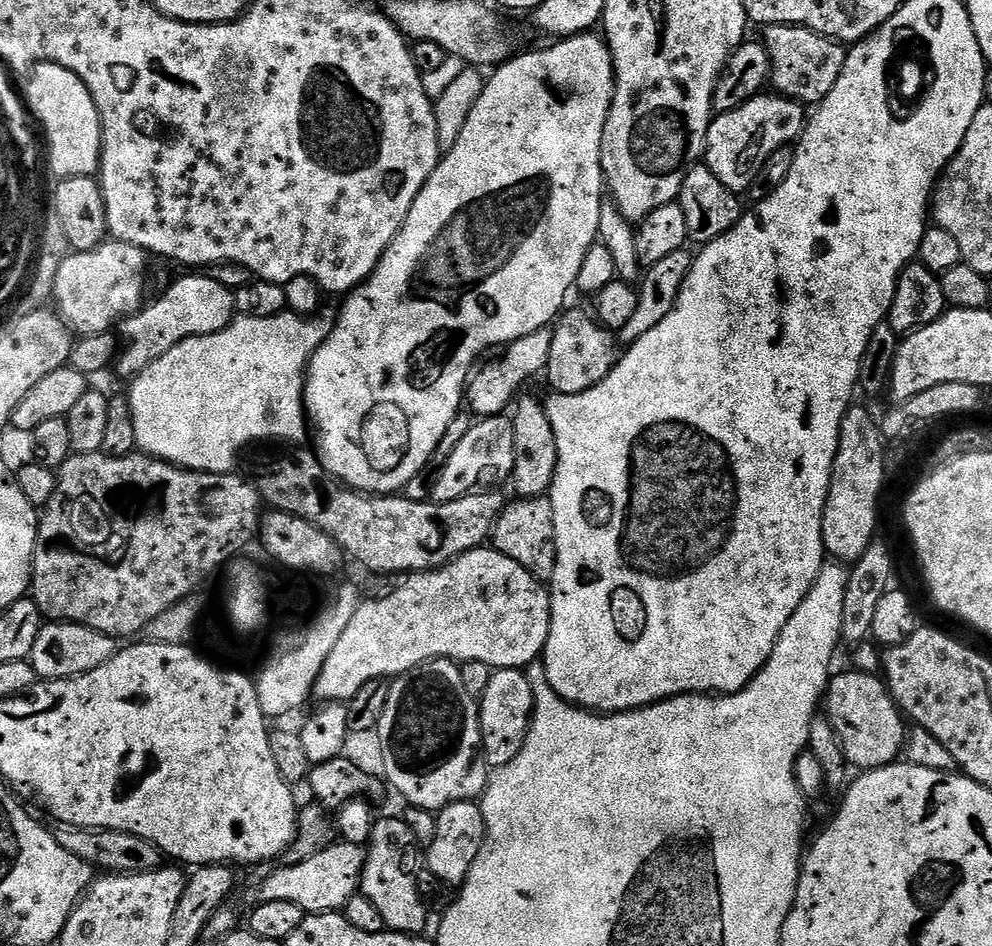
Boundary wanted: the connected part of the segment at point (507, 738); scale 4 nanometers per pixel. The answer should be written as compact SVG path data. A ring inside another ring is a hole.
M518 668L495 669L486 690L479 696L478 703L484 760L489 769L495 770L518 758L518 750L522 750L528 731L532 729L532 711L536 709L536 695L532 683L528 680L527 671Z

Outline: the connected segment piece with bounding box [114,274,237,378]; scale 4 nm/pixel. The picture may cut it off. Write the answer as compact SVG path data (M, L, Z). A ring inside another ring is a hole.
M208 274L188 275L192 276L174 281L152 305L149 303L141 307L139 312L133 312L131 316L125 316L119 321L118 336L122 347L114 361L115 371L120 371L127 378L135 378L139 372L146 370L146 366L162 358L166 350L174 350L178 342L221 332L227 324L232 323L237 315L233 289L228 289L222 281L212 276L204 276Z

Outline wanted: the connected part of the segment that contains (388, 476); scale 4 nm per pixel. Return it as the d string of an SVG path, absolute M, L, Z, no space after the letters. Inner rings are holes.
M591 31L581 32L579 36L566 36L549 44L552 45L541 52L513 55L511 60L504 61L491 73L493 76L487 77L478 102L474 102L474 110L470 110L470 118L466 118L466 126L462 126L462 134L458 134L458 142L454 142L454 146L441 155L440 165L430 174L418 198L414 198L414 206L410 206L410 214L402 230L384 251L372 275L345 299L349 300L345 302L344 309L339 309L332 333L323 340L308 363L304 407L314 440L316 436L314 451L326 471L341 484L347 484L358 492L399 493L415 476L425 471L424 467L429 467L438 442L442 442L442 434L446 434L446 426L454 422L456 413L465 403L468 382L477 367L476 359L487 348L499 349L513 344L526 334L534 334L534 330L549 327L561 315L568 291L572 292L576 287L578 272L588 248L597 243L599 208L606 200L602 134L612 105L612 92L616 88L612 55L603 35Z

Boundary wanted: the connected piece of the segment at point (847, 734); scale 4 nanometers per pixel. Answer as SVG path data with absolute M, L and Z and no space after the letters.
M838 672L829 679L826 689L826 715L836 730L836 737L842 742L849 765L856 770L871 770L897 763L905 751L909 729L904 728L906 717L893 700L887 683L879 675L871 676L868 672Z

